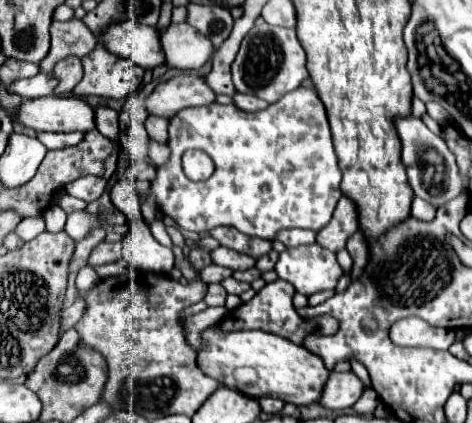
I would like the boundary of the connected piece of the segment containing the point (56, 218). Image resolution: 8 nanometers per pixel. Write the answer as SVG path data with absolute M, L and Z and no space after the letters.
M49 205L49 207L43 211L43 219L45 219L45 227L47 227L47 231L57 233L57 231L63 231L67 213L65 213L59 205Z

